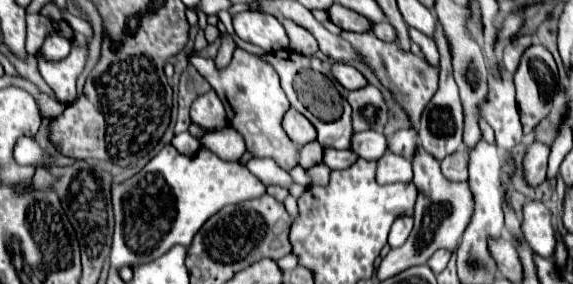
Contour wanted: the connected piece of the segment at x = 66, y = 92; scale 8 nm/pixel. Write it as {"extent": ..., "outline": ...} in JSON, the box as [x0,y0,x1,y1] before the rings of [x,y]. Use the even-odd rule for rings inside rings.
{"extent":[37,46,89,104],"outline":[[[75,46],[71,54],[63,60],[47,60],[37,54],[39,72],[45,78],[45,82],[55,90],[61,102],[71,104],[75,100],[73,84],[75,84],[75,78],[79,78],[79,74],[85,70],[87,54],[89,54],[87,46]]]}

